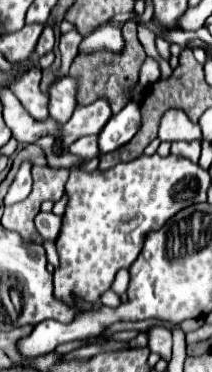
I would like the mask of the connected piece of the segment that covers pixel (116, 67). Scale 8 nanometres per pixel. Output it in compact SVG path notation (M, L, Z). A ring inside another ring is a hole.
M127 22L122 28L123 37L125 37L125 49L121 53L95 53L91 57L85 59L85 55L77 55L69 75L73 75L77 79L77 103L79 105L89 105L97 99L107 99L111 105L113 113L119 113L129 101L125 99L125 87L129 87L129 83L137 83L139 77L139 67L145 61L145 51L143 45L137 39L137 27L134 22Z

